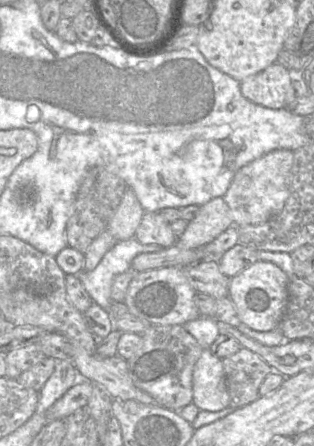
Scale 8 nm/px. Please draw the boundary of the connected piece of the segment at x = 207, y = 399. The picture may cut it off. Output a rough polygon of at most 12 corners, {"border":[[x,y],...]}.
{"border":[[203,348],[193,369],[200,410],[229,407],[222,359]]}

